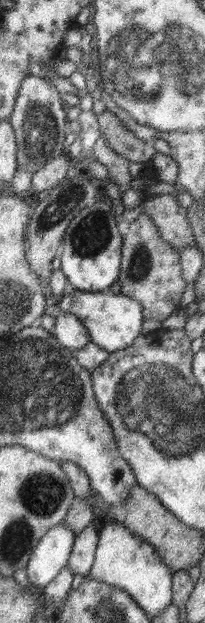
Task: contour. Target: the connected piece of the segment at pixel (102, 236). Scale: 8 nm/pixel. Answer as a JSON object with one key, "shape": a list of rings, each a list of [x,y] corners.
{"shape":[[[94,205],[84,208],[66,227],[63,236],[61,271],[76,290],[107,292],[120,274],[123,237],[117,229],[113,209],[101,211]]]}

